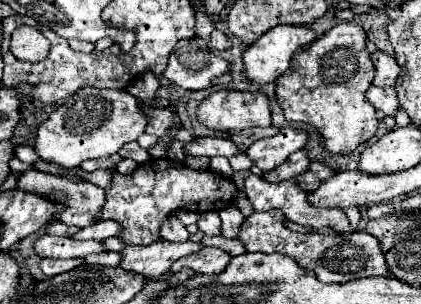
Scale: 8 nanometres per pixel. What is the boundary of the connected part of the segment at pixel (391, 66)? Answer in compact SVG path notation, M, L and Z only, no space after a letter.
M373 52L371 54L373 64L375 64L375 86L395 86L401 78L401 68L393 56L387 56L383 52Z

